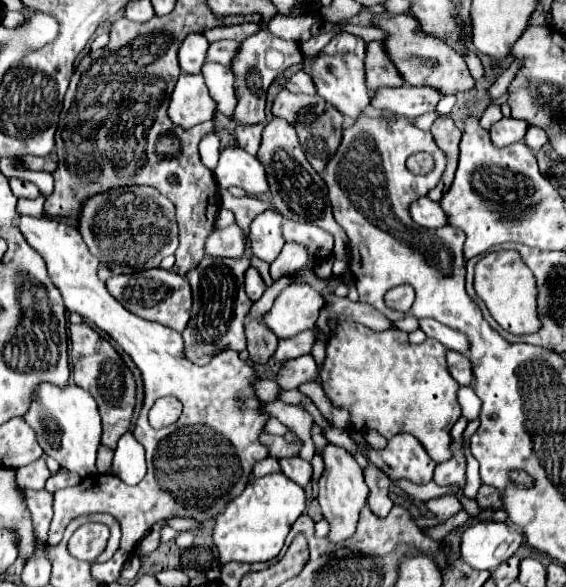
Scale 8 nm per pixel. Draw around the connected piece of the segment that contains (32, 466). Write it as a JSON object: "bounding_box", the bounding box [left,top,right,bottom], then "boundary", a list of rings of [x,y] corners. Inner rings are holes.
{"bounding_box":[16,459,50,489],"boundary":[[[36,459],[34,463],[28,463],[26,467],[16,469],[16,483],[20,489],[44,489],[46,481],[50,477],[50,471],[46,467],[46,459]]]}

